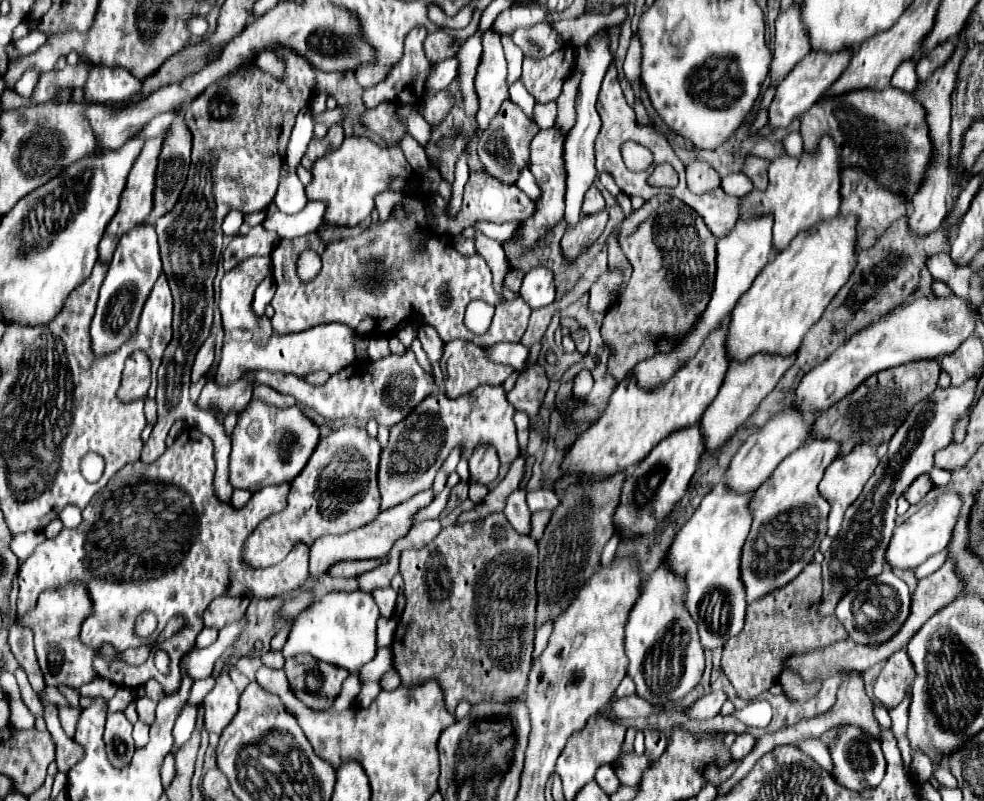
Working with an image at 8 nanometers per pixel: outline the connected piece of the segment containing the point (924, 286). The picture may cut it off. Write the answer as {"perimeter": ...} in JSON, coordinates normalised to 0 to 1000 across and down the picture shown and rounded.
{"perimeter":[[[937,333],[937,338],[935,338],[935,351],[934,351],[934,362],[936,366],[943,372],[950,372],[951,368],[946,361],[946,356],[949,352],[949,347],[943,338],[943,333]]]}

